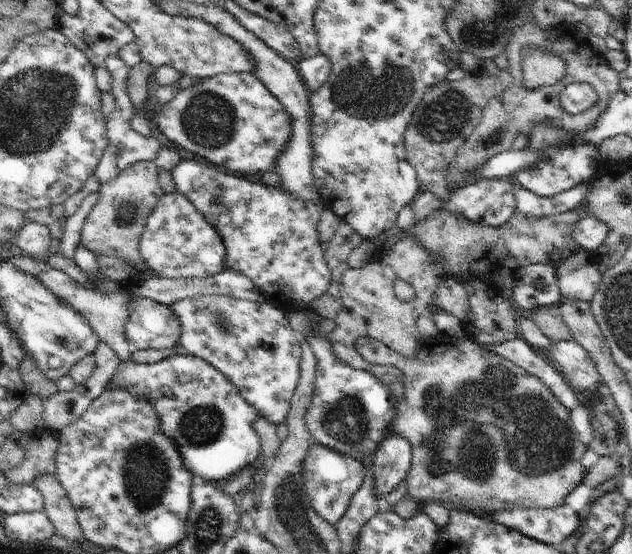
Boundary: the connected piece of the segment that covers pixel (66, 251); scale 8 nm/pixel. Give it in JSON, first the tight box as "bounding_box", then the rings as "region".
{"bounding_box":[59,193,99,259],"region":[[[99,193],[88,195],[82,202],[81,206],[66,220],[66,225],[62,237],[59,239],[59,254],[63,258],[73,259],[76,248],[81,241],[81,230],[83,224],[91,212],[93,206],[99,201]]]}

